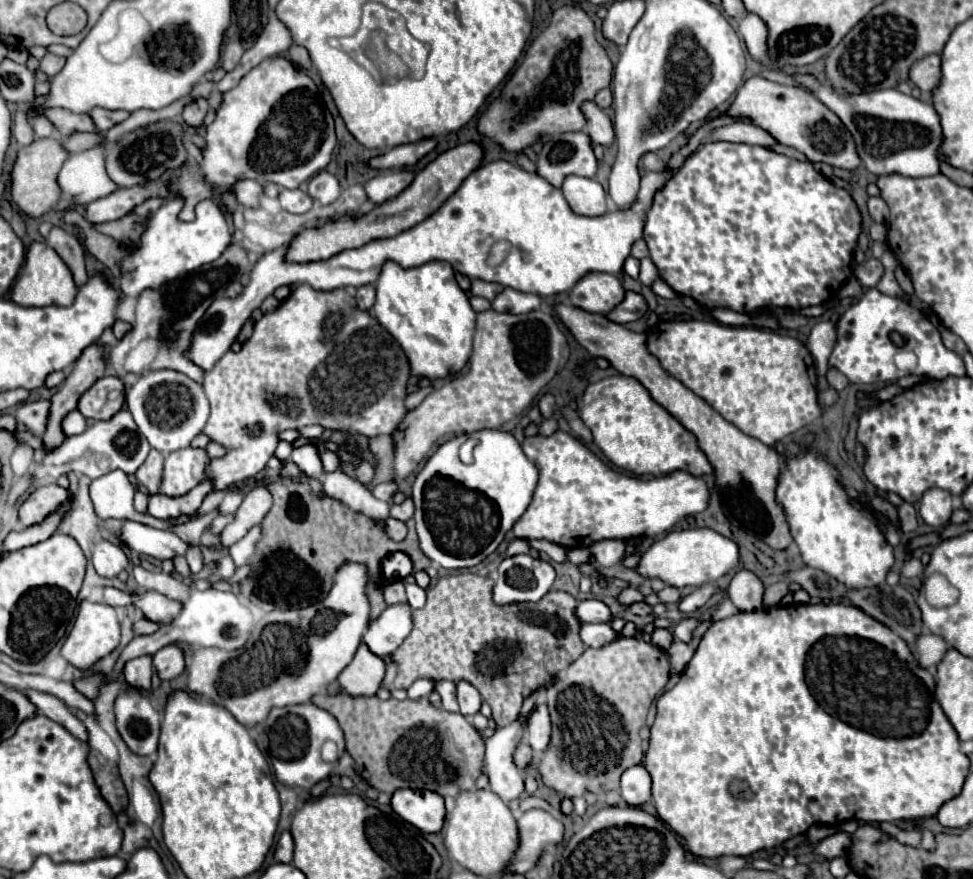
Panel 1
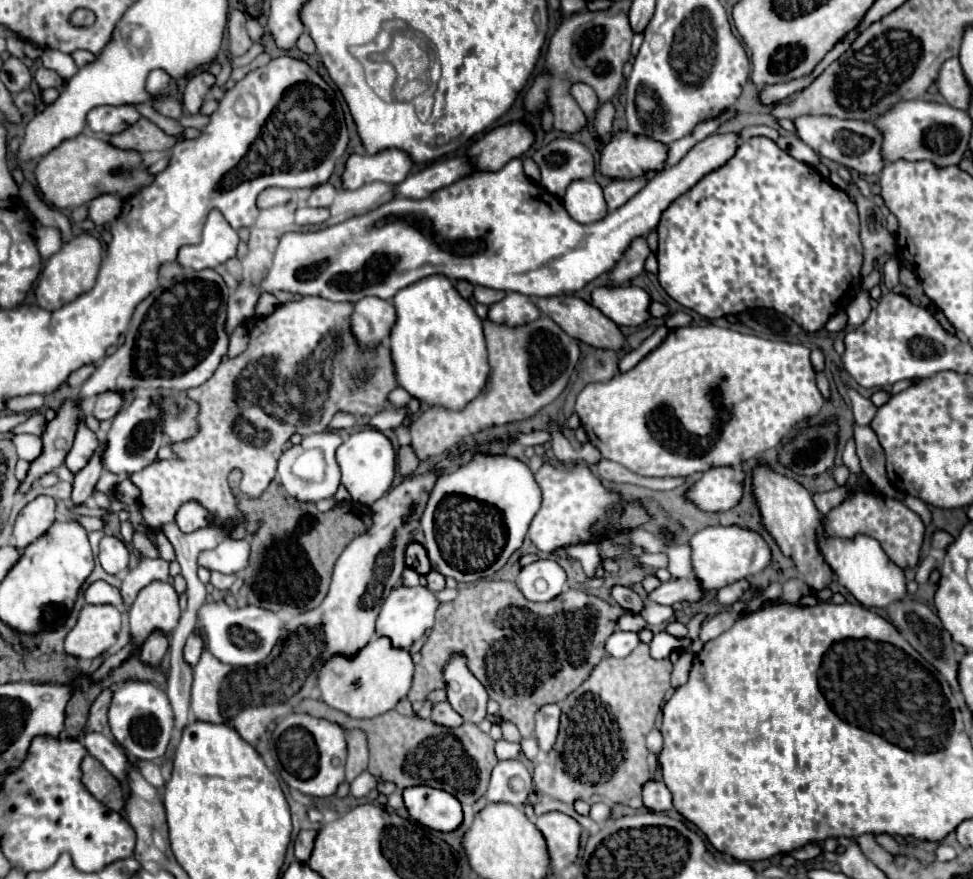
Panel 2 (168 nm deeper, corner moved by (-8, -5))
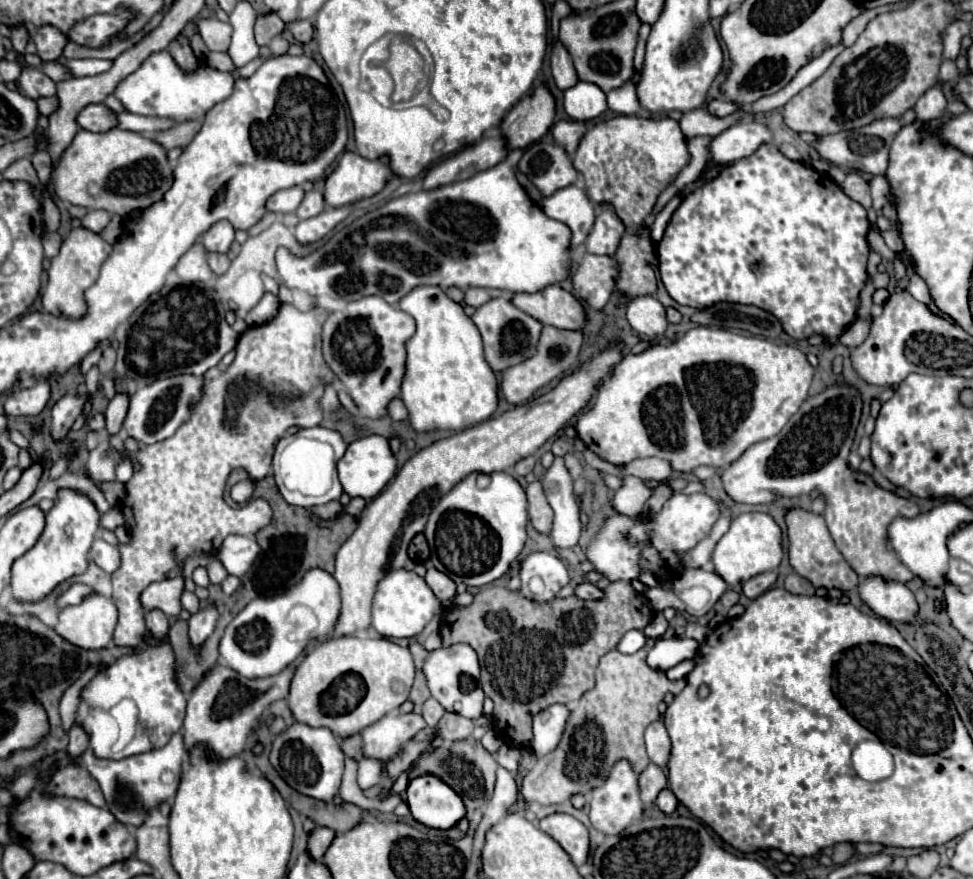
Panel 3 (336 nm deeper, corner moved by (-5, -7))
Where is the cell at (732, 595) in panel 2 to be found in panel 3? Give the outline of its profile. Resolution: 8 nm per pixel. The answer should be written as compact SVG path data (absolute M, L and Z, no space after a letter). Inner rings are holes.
M764 572L764 574L758 574L750 580L746 580L742 584L742 594L750 600L754 600L756 596L760 596L762 592L766 592L772 584L776 582L776 572Z

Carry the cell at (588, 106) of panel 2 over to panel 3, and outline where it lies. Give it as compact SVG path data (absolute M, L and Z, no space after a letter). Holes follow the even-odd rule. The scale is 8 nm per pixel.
M556 44L556 48L552 50L552 76L562 92L576 86L578 82L578 74L574 72L570 54L566 52L566 48L562 48L562 44Z

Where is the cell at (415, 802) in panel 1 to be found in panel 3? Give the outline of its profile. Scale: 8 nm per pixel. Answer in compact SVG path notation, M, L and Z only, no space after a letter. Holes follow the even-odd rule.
M434 776L410 780L406 802L420 824L436 830L452 828L466 814L462 798L442 780L434 780Z

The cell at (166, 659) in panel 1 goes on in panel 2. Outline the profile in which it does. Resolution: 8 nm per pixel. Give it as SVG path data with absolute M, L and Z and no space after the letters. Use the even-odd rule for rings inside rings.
M193 632L193 634L187 638L187 644L185 644L185 660L187 660L191 666L197 664L199 656L201 656L201 652L203 652L203 646L205 646L205 642L203 642L203 638L201 638L197 632Z

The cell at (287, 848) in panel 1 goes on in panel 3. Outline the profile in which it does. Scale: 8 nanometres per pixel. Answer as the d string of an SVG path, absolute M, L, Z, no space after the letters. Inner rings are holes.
M314 828L310 834L308 834L308 854L316 860L316 862L320 862L322 860L322 856L324 856L324 852L326 852L326 848L330 846L330 840L336 836L336 832L334 830L330 830L330 828Z

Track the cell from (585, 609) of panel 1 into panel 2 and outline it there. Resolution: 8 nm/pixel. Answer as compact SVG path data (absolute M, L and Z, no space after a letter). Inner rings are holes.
M629 612L629 614L625 614L623 618L619 618L619 620L617 620L617 626L619 626L621 630L639 632L639 630L647 628L647 622L643 620L643 616L641 616L641 614L633 614L633 612Z

